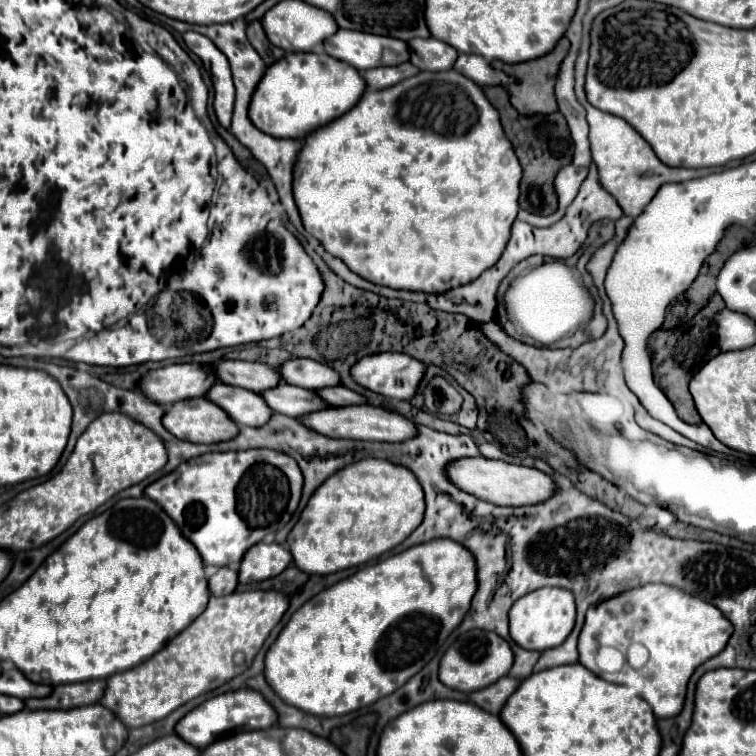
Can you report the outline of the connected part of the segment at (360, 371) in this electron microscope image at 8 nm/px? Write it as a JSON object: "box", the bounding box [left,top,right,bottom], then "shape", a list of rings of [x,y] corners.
{"box":[353,352,425,400],"shape":[[[399,352],[367,356],[353,366],[355,382],[395,400],[411,400],[423,374],[425,364]]]}

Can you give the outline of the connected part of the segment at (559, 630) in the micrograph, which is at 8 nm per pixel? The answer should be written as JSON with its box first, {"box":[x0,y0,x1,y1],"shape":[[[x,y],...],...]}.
{"box":[509,588,575,652],"shape":[[[539,588],[535,592],[525,594],[521,600],[517,600],[509,612],[509,626],[511,626],[511,638],[525,650],[537,650],[543,652],[547,648],[555,648],[565,642],[565,638],[571,634],[575,626],[575,598],[573,592],[565,588]]]}

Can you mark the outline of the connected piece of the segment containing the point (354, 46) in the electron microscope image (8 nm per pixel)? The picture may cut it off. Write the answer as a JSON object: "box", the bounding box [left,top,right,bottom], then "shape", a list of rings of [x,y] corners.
{"box":[325,30,409,72],"shape":[[[339,30],[325,42],[325,52],[361,72],[377,66],[397,66],[409,60],[407,42],[355,30]]]}

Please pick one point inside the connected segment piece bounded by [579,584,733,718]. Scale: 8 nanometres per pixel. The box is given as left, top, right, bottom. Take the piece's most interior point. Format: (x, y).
(681, 631)

